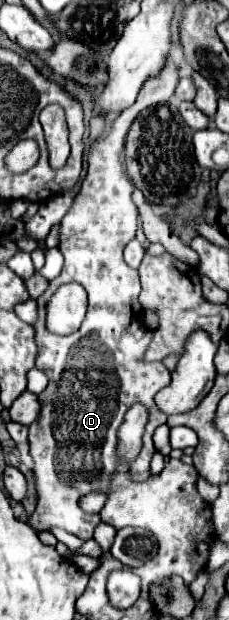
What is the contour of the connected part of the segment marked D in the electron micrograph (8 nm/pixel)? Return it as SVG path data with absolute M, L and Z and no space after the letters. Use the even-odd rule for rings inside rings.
M168 59L164 69L160 71L158 77L152 77L146 81L142 87L136 103L122 111L110 125L108 137L98 137L90 145L88 153L88 175L80 187L80 193L74 199L72 209L64 215L62 219L62 237L58 249L64 255L64 269L62 273L50 281L48 289L44 295L38 299L38 323L34 325L36 329L36 345L38 345L38 357L36 357L36 367L46 371L50 383L44 393L38 395L38 401L42 405L40 419L30 425L30 455L34 459L34 475L36 475L36 489L38 489L38 507L30 517L30 525L36 531L42 531L44 527L62 527L80 539L92 539L94 527L100 523L98 515L86 513L80 505L78 499L84 495L98 491L98 493L108 493L110 489L110 479L118 467L118 427L122 425L122 419L126 411L134 403L142 403L148 409L148 423L144 427L142 437L142 447L136 459L128 461L128 473L132 475L134 481L146 481L150 477L150 461L154 455L154 443L152 435L154 429L162 423L166 423L166 415L154 405L154 395L170 383L170 371L162 363L144 363L142 355L146 353L146 347L150 345L152 331L146 331L144 327L144 317L142 317L142 307L138 303L138 293L140 293L140 279L138 271L130 269L122 257L122 251L130 239L134 239L136 229L138 229L138 211L136 205L130 197L132 185L126 177L124 163L122 163L122 151L126 143L126 135L130 131L130 125L138 117L138 113L146 107L154 107L158 103L166 103L178 85L178 71ZM76 281L84 285L88 293L88 313L82 323L82 329L76 331L74 335L56 335L46 329L46 301L48 297L56 291L56 287Z

